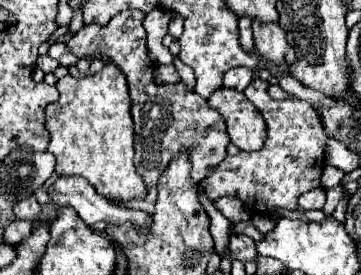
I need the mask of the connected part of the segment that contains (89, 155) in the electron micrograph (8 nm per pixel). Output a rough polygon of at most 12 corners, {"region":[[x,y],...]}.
{"region":[[108,60],[56,82],[56,172],[144,198],[126,76]]}

